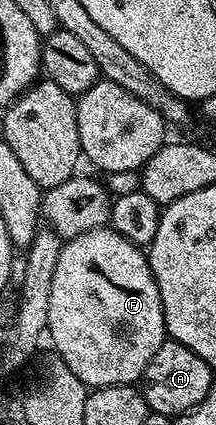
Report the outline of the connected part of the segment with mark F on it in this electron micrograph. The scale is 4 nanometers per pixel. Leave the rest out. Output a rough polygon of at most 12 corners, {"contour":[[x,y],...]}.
{"contour":[[62,243],[46,333],[89,388],[129,386],[167,338],[147,255]]}

